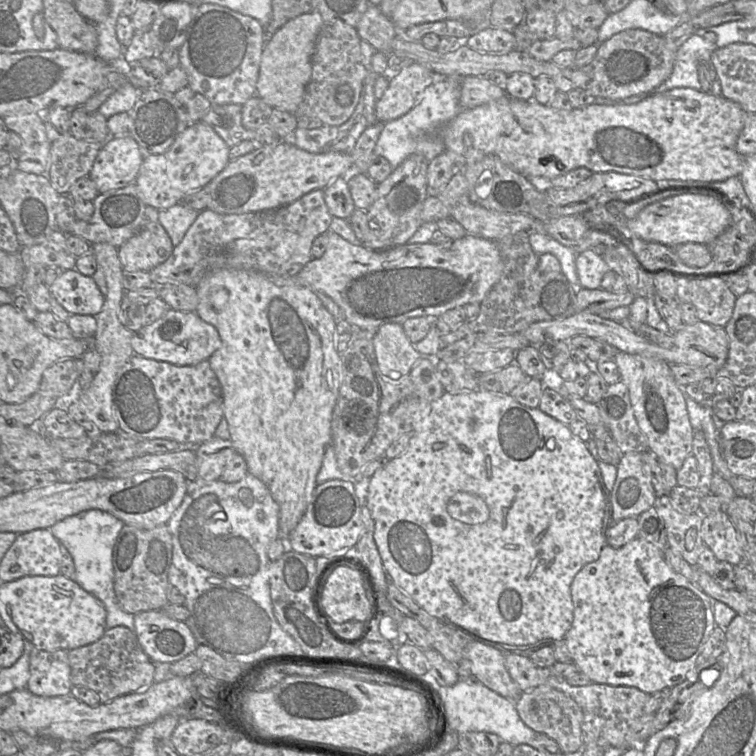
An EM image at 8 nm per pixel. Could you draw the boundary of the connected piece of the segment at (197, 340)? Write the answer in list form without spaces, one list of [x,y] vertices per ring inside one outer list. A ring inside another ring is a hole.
[[[169,309],[160,319],[144,325],[133,333],[131,346],[134,355],[178,366],[194,365],[209,359],[220,347],[221,339],[217,329],[202,320],[195,312]]]

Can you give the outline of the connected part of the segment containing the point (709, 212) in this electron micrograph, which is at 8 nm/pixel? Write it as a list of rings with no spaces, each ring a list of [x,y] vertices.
[[[683,193],[655,202],[639,211],[620,212],[626,220],[626,228],[633,236],[651,243],[666,246],[676,246],[685,243],[698,243],[708,245],[722,234],[731,224],[731,210],[727,209],[720,201],[712,196]]]

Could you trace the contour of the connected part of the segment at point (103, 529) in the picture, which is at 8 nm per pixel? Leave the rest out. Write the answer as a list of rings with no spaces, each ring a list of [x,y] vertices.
[[[88,510],[57,522],[49,530],[71,555],[75,566],[75,581],[104,605],[107,629],[124,626],[134,631],[134,615],[120,607],[114,591],[113,548],[124,525],[107,512]]]

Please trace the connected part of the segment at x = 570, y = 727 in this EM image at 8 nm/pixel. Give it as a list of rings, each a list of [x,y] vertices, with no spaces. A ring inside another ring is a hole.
[[[542,685],[523,691],[515,700],[515,707],[522,721],[531,729],[554,739],[561,752],[572,753],[584,747],[582,740],[583,712],[580,706],[564,692]]]

